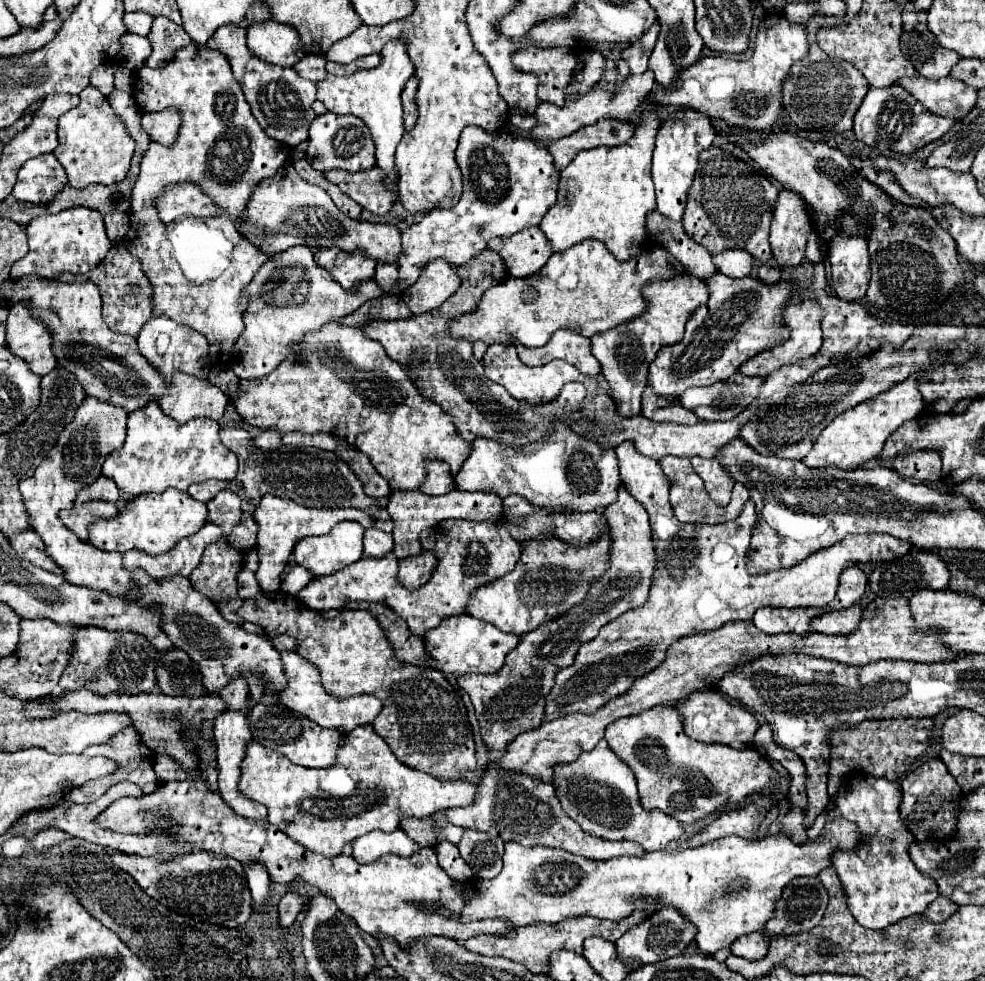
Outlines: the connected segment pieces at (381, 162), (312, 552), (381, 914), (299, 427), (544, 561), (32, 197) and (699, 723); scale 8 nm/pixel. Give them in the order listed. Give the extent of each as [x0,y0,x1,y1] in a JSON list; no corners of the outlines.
[[318,39,414,187],[294,521,362,577],[96,779,512,947],[232,323,472,491],[464,533,608,633],[12,153,66,205],[674,689,758,749]]

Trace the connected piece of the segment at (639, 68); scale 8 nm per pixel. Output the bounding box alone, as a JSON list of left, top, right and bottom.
[622,23,660,75]

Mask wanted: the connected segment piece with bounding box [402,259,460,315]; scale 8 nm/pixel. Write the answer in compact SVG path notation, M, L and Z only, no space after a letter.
M434 259L422 269L418 281L406 289L402 299L414 315L420 315L440 307L458 287L460 279L454 267L444 259Z

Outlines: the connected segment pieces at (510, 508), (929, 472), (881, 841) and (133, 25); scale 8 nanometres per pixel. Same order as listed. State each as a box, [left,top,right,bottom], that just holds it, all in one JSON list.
[[504,495,538,523],[892,451,940,483],[826,777,938,929],[124,13,152,35]]

